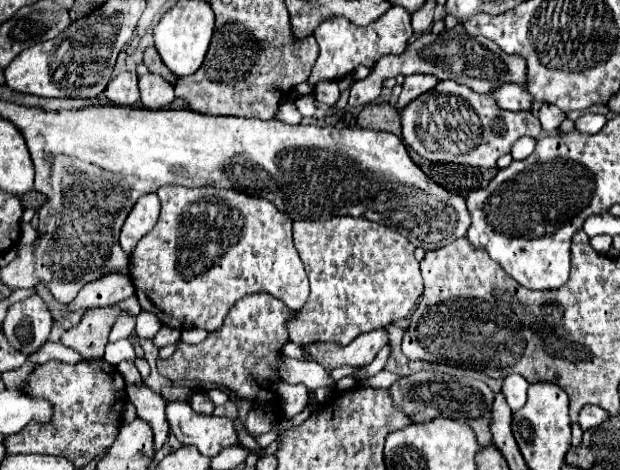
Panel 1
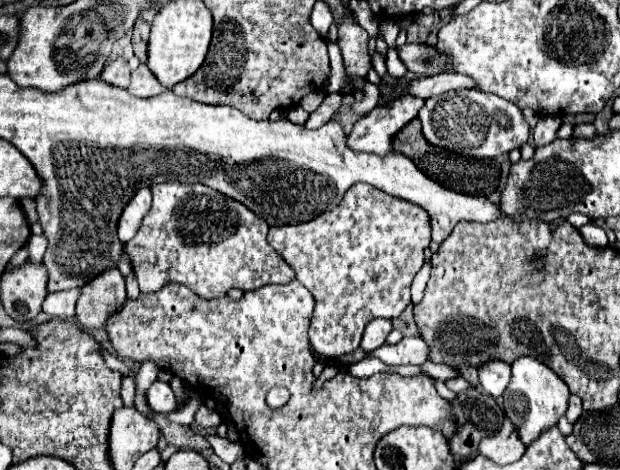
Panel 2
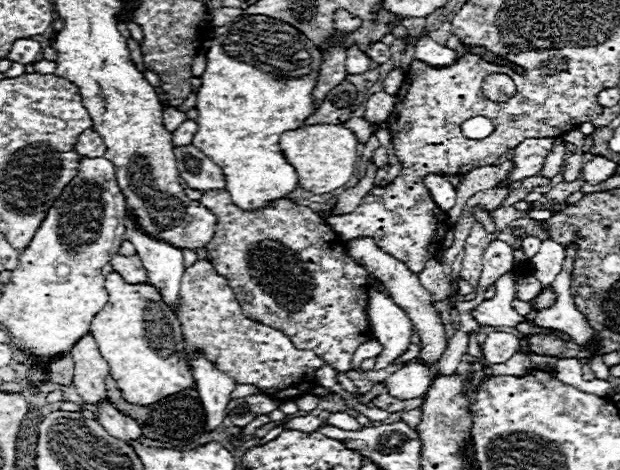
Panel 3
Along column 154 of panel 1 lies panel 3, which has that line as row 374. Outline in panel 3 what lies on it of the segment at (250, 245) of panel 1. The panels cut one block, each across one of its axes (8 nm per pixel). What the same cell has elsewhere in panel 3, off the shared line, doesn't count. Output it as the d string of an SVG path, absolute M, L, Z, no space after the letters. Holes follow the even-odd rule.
M198 260L186 268L180 284L180 300L176 316L184 334L184 354L190 370L194 354L202 350L220 372L232 376L238 384L256 386L260 394L272 396L278 402L294 400L318 384L316 368L324 366L324 360L312 350L294 348L282 332L246 318L228 280L212 268L210 260Z

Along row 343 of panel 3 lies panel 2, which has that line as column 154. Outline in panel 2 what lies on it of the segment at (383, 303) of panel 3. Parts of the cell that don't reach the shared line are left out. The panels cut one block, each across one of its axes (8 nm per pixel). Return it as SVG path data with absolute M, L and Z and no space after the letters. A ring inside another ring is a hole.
M154 380L146 392L146 398L148 398L148 404L154 412L160 412L160 414L170 414L176 410L176 398L172 394L172 388L170 384L166 382L160 382L160 380Z

